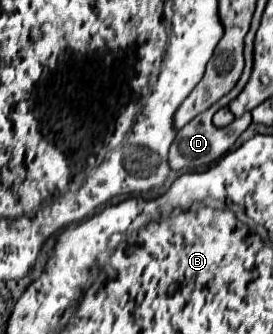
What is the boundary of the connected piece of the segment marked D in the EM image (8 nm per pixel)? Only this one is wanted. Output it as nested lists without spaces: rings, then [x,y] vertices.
[[[204,112],[196,116],[192,122],[188,122],[182,130],[178,130],[178,140],[170,146],[170,166],[172,170],[184,170],[184,168],[206,168],[214,162],[218,162],[240,138],[240,134],[250,126],[252,116],[242,116],[236,118],[230,126],[226,128],[214,128],[212,124],[212,112]]]

